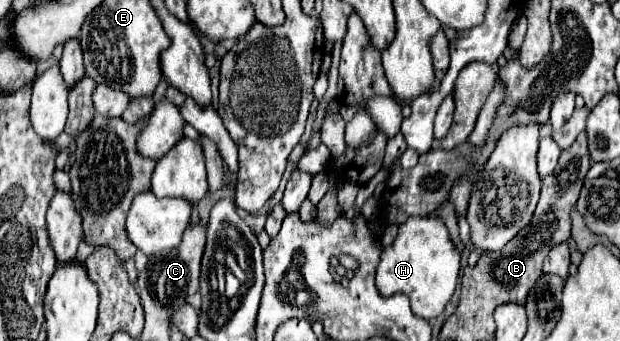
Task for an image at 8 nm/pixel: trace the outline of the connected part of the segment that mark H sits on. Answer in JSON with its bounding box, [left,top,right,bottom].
[377,215,461,319]

